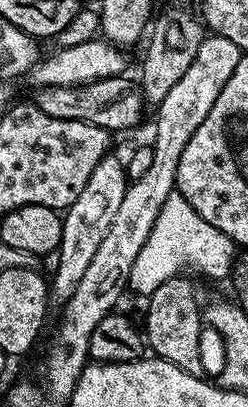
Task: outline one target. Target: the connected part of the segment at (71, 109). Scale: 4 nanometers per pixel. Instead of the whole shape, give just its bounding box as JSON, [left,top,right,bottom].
[35,76,144,132]

